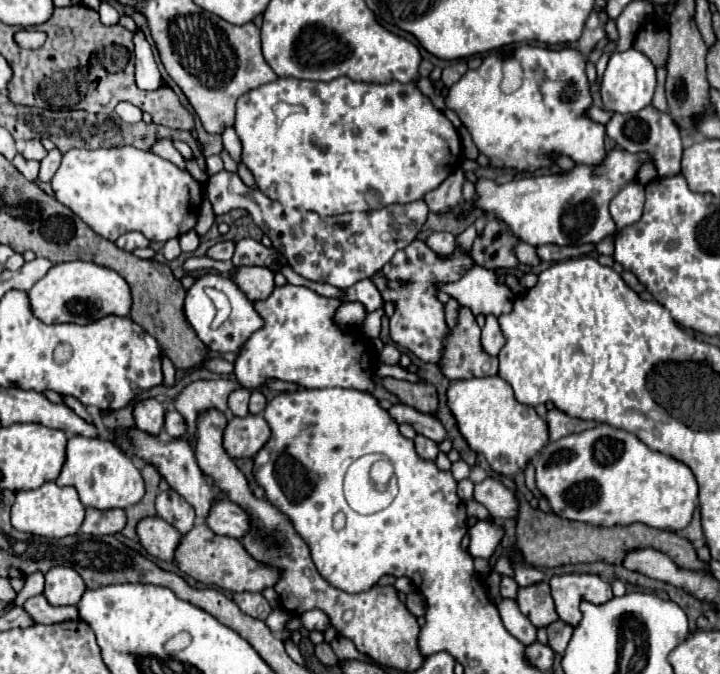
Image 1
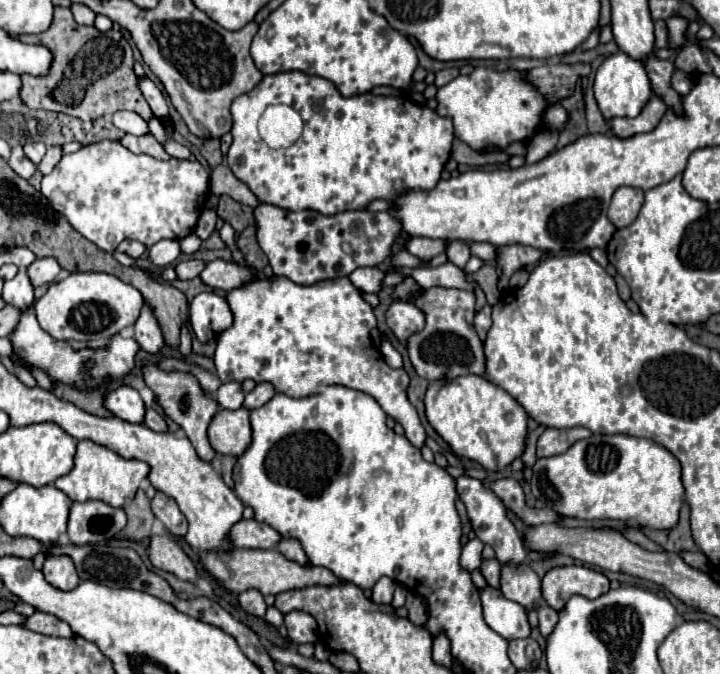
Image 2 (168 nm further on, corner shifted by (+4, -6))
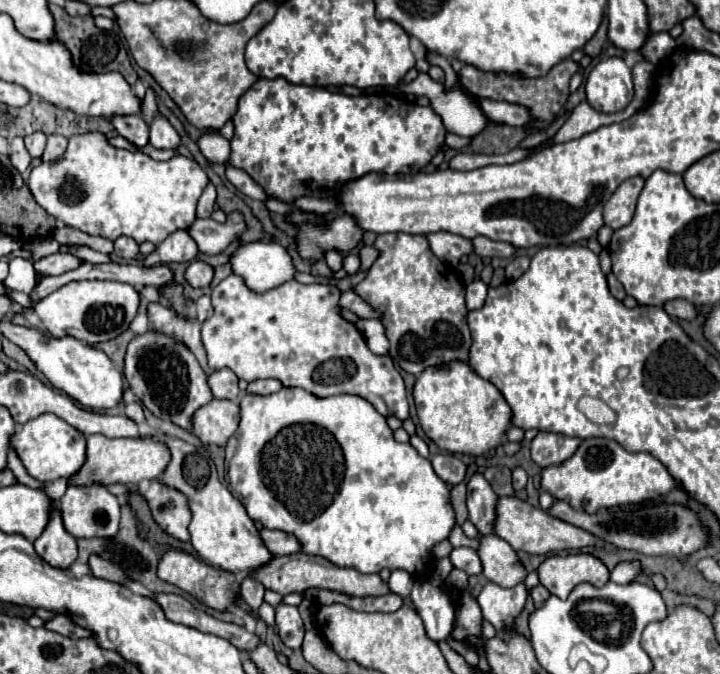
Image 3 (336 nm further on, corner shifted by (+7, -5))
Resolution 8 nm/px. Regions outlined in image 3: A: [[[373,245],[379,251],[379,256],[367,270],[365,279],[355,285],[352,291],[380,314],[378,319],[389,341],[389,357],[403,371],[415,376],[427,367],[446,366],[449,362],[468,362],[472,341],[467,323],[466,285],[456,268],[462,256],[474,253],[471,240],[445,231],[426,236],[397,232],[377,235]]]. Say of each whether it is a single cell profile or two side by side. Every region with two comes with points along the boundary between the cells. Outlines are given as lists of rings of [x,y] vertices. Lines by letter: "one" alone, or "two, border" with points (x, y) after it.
A: two, border (426, 236), (425, 238), (430, 250), (444, 262), (455, 268)

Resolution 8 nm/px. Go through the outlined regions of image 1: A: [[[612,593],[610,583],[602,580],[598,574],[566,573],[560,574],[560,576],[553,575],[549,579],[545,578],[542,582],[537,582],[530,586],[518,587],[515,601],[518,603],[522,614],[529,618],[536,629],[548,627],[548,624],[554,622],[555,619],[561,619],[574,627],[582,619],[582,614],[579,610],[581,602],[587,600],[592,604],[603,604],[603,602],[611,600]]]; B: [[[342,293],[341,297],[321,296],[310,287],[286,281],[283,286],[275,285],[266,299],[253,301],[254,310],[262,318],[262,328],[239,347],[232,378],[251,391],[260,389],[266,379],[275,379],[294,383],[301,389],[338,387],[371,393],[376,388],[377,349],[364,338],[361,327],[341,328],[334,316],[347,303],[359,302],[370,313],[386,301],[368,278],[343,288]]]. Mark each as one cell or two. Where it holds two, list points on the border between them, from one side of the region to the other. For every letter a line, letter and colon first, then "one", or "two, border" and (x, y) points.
A: two, border (548, 579), (554, 609), (559, 618)
B: one

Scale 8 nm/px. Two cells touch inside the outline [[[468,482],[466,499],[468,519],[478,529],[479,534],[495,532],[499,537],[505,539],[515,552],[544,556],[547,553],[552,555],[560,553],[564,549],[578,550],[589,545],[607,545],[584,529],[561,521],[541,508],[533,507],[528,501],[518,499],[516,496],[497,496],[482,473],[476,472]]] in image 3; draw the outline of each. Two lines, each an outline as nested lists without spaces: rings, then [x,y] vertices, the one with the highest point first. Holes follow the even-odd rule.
[[[476,472],[468,482],[466,499],[468,519],[478,529],[479,534],[493,533],[497,495],[482,473]]]
[[[497,496],[495,502],[495,522],[493,523],[494,532],[499,537],[505,539],[513,550],[525,555],[541,555],[560,553],[564,549],[578,550],[585,546],[606,546],[602,540],[597,540],[593,535],[579,529],[571,523],[561,521],[557,517],[549,514],[543,509],[533,507],[528,501],[518,499],[516,496]]]

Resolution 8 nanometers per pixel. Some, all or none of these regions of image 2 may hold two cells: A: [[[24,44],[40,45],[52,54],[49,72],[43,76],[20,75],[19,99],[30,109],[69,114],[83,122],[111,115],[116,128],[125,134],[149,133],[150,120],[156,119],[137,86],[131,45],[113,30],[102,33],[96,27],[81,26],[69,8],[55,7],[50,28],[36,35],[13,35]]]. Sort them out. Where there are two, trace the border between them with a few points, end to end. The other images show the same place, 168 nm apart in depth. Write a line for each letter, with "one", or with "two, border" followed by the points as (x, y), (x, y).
A: two, border (112, 116), (118, 110), (129, 109), (135, 111), (147, 123)

